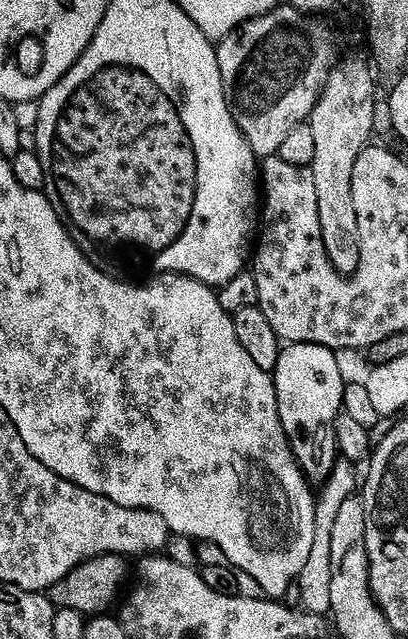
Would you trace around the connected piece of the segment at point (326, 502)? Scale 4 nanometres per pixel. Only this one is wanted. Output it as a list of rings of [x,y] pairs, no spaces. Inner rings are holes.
[[[339,459],[331,467],[327,479],[320,486],[315,500],[315,540],[311,542],[311,552],[307,555],[307,560],[303,563],[303,571],[299,571],[295,582],[295,593],[301,596],[300,608],[307,612],[328,614],[331,584],[331,552],[330,538],[331,527],[334,526],[335,515],[338,514],[339,507],[343,501],[354,496],[359,485],[359,473],[356,473],[354,462]]]

